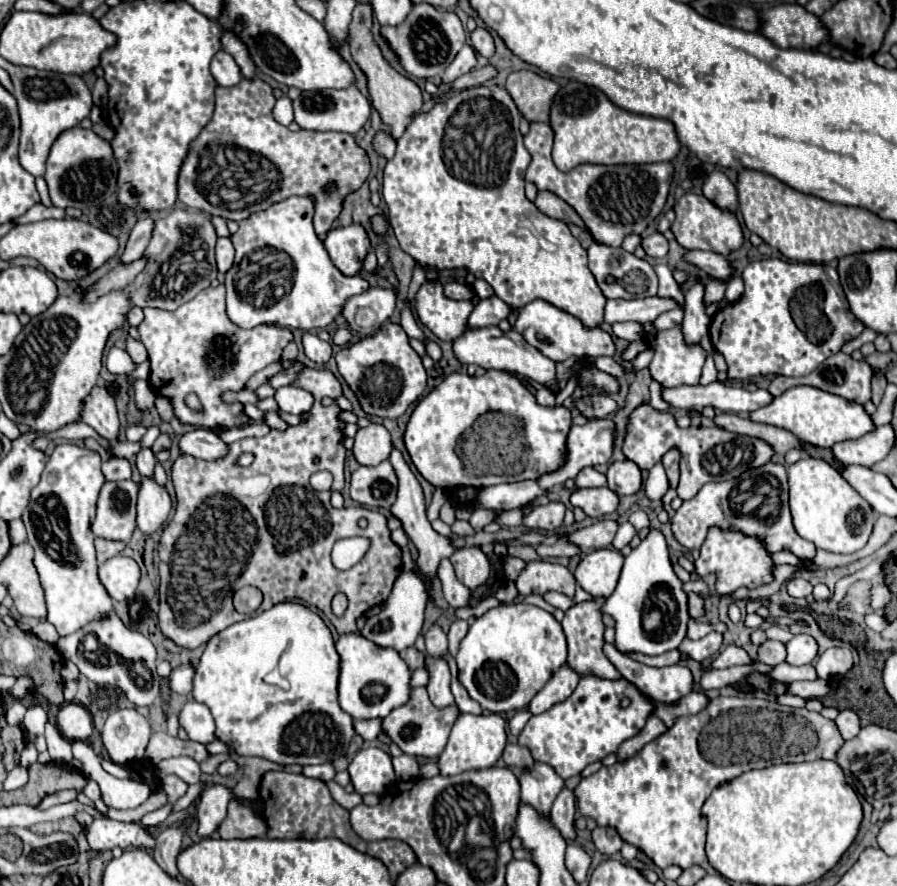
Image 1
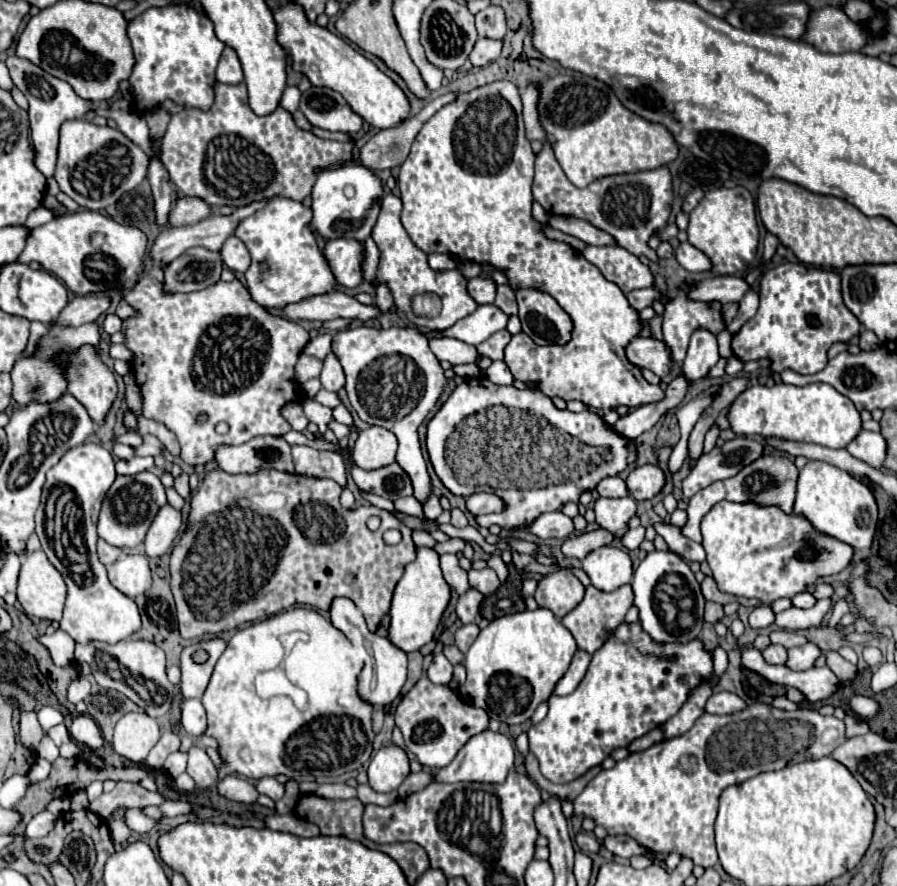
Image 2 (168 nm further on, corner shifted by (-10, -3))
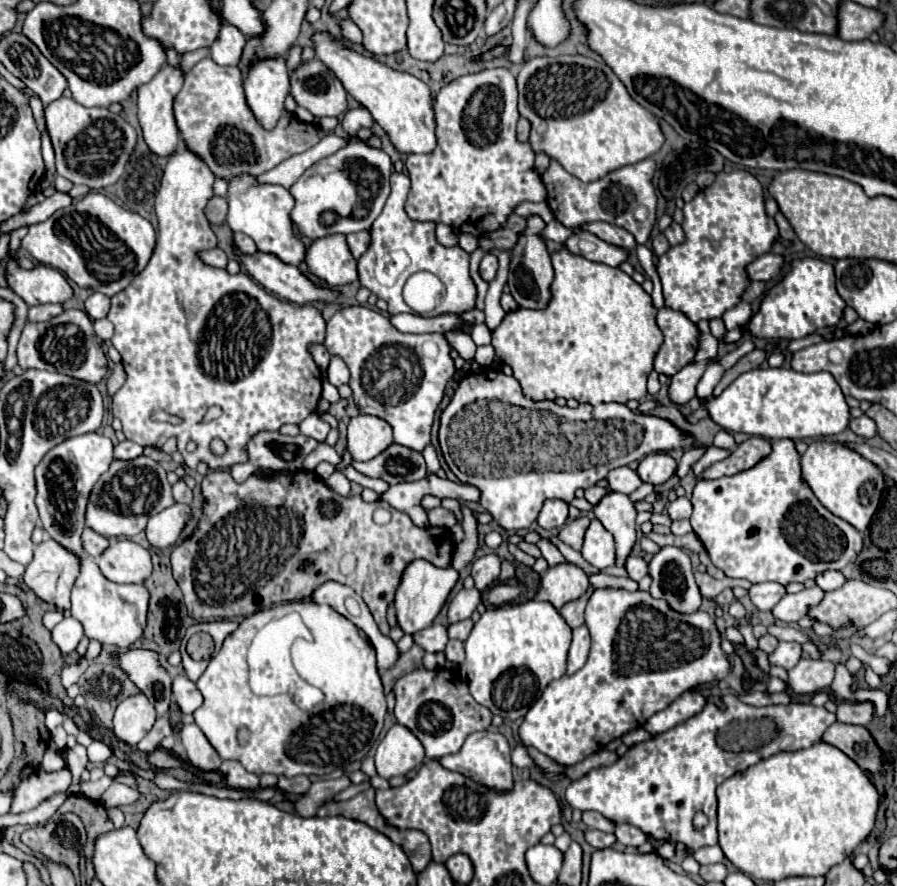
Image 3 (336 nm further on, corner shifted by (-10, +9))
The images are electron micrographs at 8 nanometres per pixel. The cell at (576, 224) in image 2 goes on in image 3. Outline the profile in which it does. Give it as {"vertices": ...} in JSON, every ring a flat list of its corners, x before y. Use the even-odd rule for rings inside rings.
{"vertices":[[593,222,593,224,585,224,585,230,593,232,601,240,605,240,605,242,617,246,617,248,623,248,623,250,629,250,629,252,637,248,633,234,629,234,625,228,619,228,619,226,607,224,607,222]]}

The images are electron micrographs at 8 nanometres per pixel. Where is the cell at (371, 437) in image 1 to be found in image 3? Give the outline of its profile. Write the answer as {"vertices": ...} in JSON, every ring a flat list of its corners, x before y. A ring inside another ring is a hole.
{"vertices":[[367,414,351,418,347,428,347,452,353,460,371,460,391,444,393,432,385,420]]}

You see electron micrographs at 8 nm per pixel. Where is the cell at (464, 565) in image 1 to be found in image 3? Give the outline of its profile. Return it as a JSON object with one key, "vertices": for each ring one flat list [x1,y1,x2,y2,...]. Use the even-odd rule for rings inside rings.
{"vertices":[[487,554,479,560,475,560,471,566,471,576,475,580,475,588,479,592,483,592,489,586,493,586,499,578,499,570,501,570,501,558,497,554]]}

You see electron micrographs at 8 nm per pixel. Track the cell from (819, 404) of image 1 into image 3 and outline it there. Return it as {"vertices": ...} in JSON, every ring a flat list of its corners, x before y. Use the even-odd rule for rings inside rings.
{"vertices":[[755,368,743,372,719,396,703,398,701,406,707,408,709,418,723,430,745,432,749,436,763,436,765,440,777,440,777,438,805,440,805,438,833,436,843,432,849,426,849,406,845,402,839,384,833,380,833,376,829,376,829,372,801,374,791,368]]}

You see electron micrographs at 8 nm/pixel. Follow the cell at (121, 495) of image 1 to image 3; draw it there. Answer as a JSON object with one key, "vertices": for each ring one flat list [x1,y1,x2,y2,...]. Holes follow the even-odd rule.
{"vertices":[[139,456,135,460,113,460,111,468,97,480,93,492,89,494,89,504,85,510,85,526,93,528,105,538,113,536,135,536,145,530,149,516,173,506,171,484,167,482,167,472,151,460,149,456]]}

